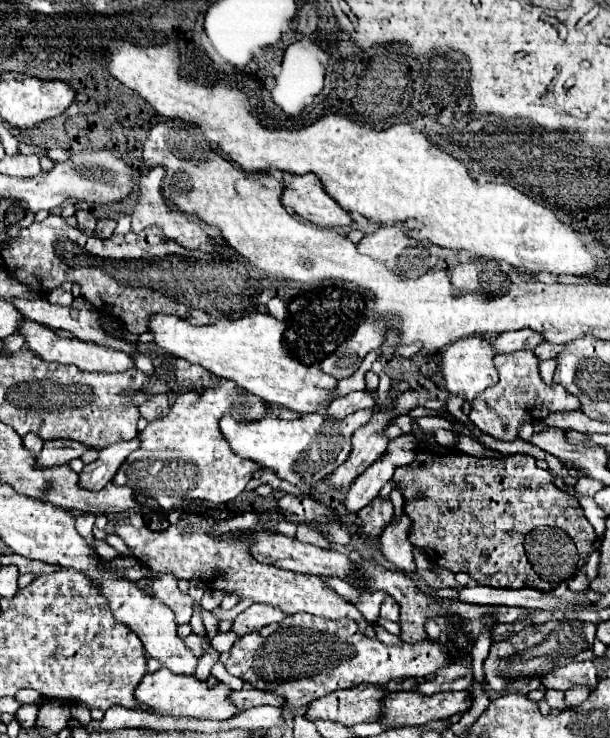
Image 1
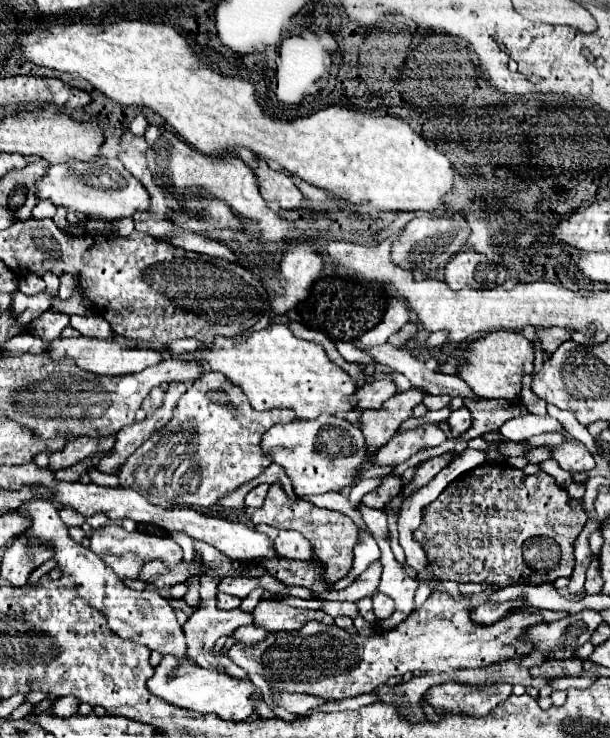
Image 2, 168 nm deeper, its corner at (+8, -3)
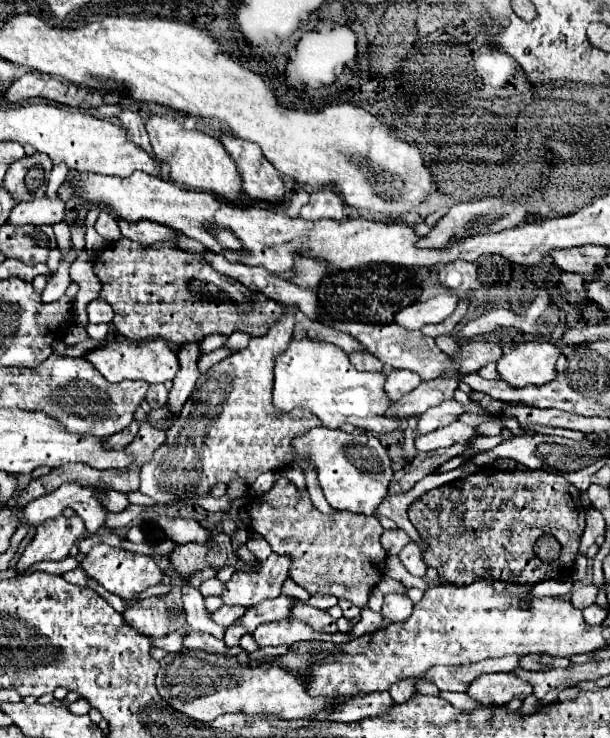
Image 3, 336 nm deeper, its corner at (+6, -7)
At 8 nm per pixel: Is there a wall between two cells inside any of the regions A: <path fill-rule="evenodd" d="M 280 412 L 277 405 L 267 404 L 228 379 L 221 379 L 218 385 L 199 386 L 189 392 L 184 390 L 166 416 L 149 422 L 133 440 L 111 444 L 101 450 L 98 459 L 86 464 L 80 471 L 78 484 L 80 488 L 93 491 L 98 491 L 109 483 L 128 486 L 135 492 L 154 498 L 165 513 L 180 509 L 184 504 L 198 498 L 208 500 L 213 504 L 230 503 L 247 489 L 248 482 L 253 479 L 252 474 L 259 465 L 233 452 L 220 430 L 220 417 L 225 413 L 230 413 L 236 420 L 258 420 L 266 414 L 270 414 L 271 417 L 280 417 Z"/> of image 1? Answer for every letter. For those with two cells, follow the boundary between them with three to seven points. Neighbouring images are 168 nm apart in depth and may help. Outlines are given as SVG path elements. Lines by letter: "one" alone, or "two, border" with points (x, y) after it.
A: two, border (137, 436), (137, 448), (121, 462), (113, 474), (111, 482)

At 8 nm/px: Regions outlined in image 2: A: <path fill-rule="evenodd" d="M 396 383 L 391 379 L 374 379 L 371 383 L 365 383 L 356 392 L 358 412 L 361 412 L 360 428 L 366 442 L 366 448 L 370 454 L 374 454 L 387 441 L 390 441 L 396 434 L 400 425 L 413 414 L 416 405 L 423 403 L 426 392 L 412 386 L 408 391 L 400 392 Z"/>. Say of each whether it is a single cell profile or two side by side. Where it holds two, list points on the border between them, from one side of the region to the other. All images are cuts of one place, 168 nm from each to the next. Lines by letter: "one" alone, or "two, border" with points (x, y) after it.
A: two, border (397, 390), (377, 408), (367, 408), (361, 412)

